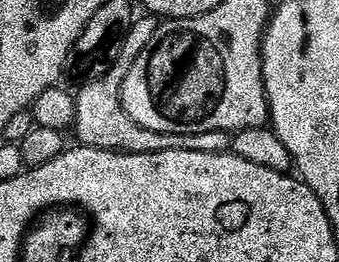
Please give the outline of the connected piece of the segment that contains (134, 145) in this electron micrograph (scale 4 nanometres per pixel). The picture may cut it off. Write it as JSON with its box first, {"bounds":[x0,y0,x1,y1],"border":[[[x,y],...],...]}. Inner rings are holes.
{"bounds":[73,17,232,155],"border":[[[155,17],[136,18],[134,25],[129,29],[129,37],[125,37],[125,49],[121,49],[121,57],[117,57],[113,69],[109,69],[109,73],[105,73],[105,77],[101,77],[92,83],[84,83],[78,88],[79,91],[77,91],[75,95],[75,126],[73,128],[73,135],[79,138],[76,140],[78,140],[82,146],[101,149],[102,151],[119,151],[123,155],[161,153],[162,151],[188,151],[189,153],[230,152],[232,136],[228,134],[228,132],[214,131],[213,133],[197,133],[196,135],[153,133],[149,129],[137,125],[137,121],[133,121],[133,117],[129,117],[129,113],[125,113],[125,109],[123,108],[123,86],[125,85],[125,77],[129,77],[129,73],[133,69],[137,57],[141,57],[145,45],[149,45],[149,41],[153,41],[153,33],[159,28],[159,24],[160,20]]]}

